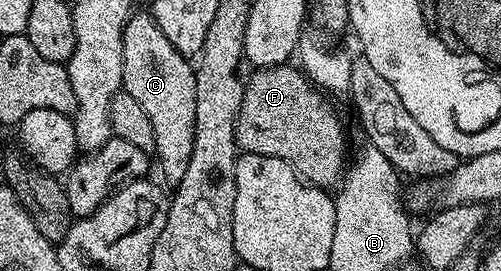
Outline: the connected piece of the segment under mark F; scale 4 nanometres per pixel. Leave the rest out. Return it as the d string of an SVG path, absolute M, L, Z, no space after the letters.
M294 64L258 68L253 73L245 83L242 107L236 116L234 139L239 151L284 160L312 186L337 187L348 166L346 134L318 86Z

